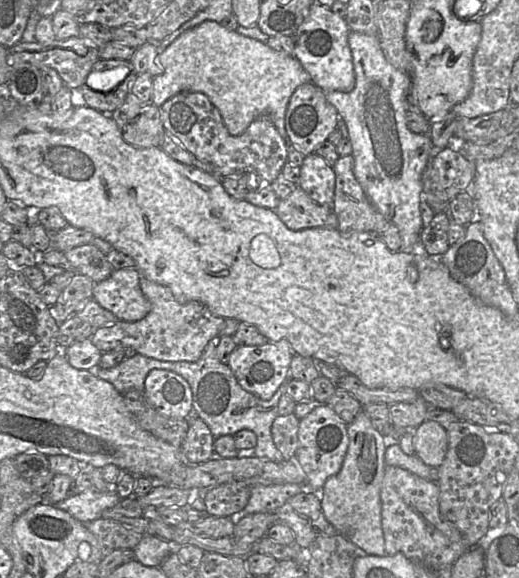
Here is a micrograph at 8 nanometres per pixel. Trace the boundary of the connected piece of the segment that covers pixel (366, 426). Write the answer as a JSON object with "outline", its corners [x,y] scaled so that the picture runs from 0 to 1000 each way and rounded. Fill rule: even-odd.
{"outline":[[[694,711],[669,735],[671,775],[655,815],[634,825],[618,846],[618,884],[653,924],[676,936],[696,957],[738,964],[744,958],[736,917],[734,839],[742,811],[740,782],[750,763]]]}

